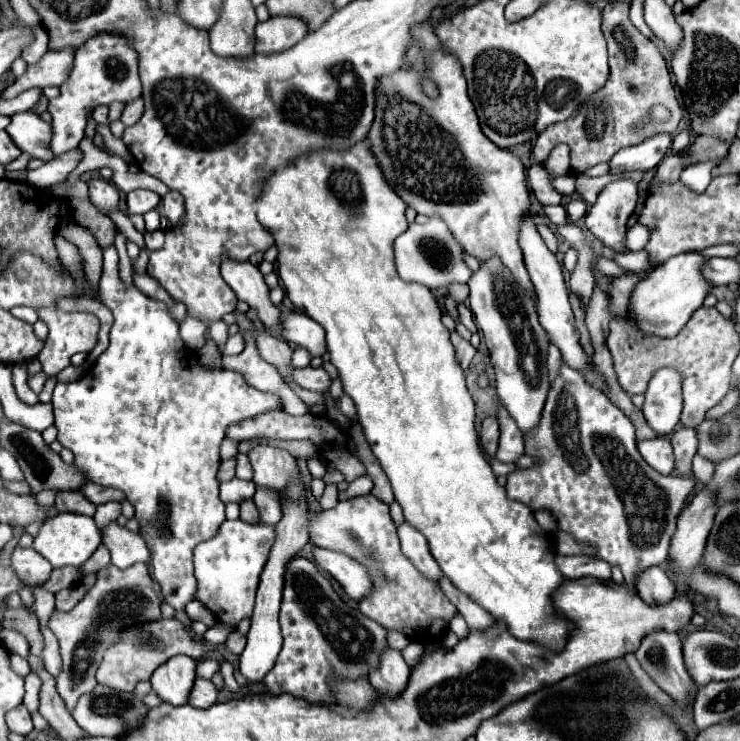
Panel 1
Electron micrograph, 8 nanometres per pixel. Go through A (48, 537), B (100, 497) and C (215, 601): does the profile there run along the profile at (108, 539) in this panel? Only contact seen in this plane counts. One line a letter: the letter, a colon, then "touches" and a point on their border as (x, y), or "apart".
A: touches (101, 535)
B: apart
C: apart

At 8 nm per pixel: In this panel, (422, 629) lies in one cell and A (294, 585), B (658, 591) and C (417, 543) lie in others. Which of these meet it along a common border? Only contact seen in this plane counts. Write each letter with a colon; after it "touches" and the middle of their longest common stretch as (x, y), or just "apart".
A: touches (372, 619)
B: apart
C: touches (409, 558)

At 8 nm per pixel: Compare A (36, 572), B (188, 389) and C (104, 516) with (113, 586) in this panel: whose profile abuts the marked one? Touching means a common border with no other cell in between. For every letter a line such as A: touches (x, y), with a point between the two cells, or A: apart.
A: apart
B: touches (156, 583)
C: apart

